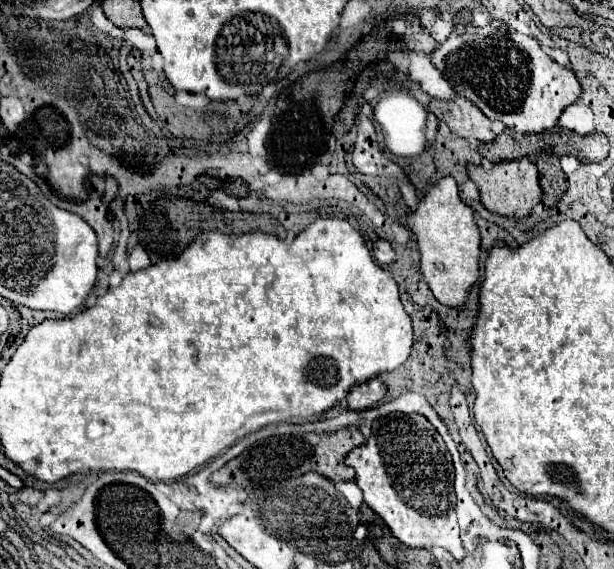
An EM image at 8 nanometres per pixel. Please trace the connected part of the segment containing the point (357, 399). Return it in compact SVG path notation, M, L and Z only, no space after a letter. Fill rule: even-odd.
M379 379L363 381L359 385L353 385L345 397L349 409L369 409L373 407L381 397L385 395L385 385Z

